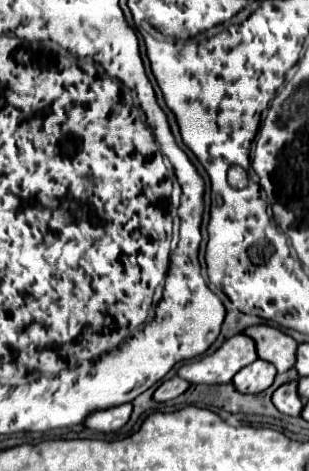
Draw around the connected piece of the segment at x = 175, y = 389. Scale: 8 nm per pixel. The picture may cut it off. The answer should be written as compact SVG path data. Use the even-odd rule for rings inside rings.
M173 377L173 379L169 379L169 381L163 381L163 383L155 389L153 399L159 401L159 403L169 401L169 399L175 399L175 397L181 395L187 387L189 387L187 381L183 381L181 377Z

